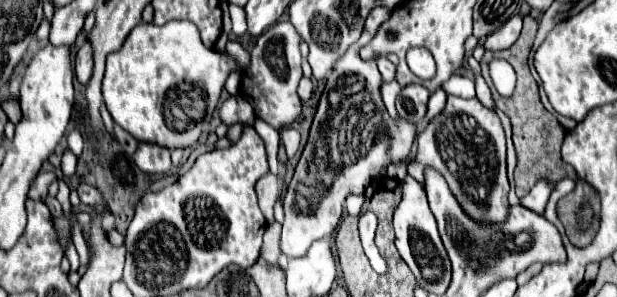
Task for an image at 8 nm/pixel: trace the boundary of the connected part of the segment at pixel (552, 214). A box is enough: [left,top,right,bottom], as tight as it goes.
[544,194,564,232]

